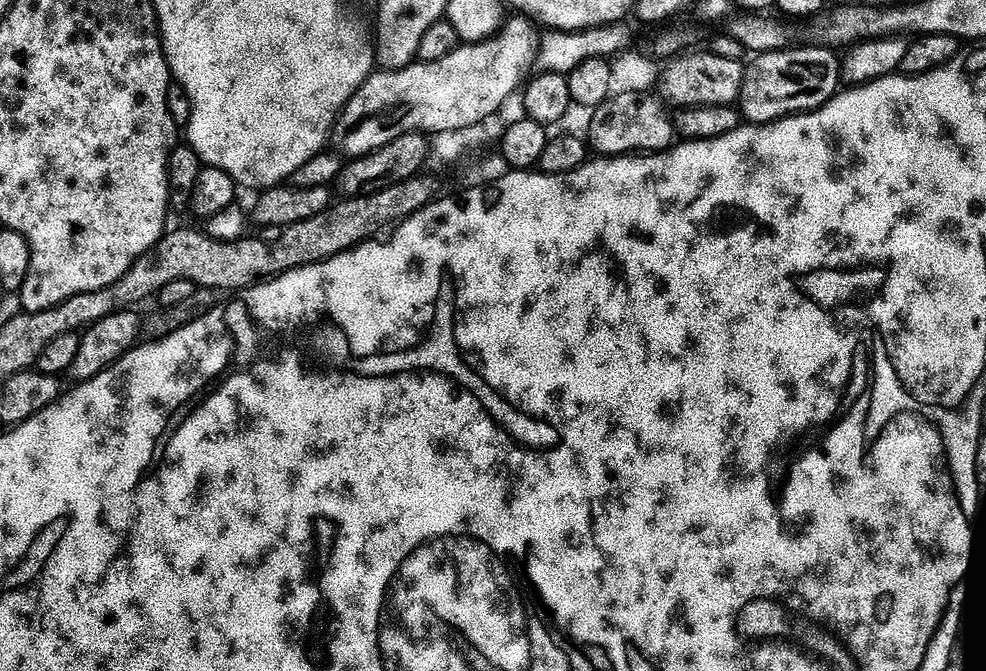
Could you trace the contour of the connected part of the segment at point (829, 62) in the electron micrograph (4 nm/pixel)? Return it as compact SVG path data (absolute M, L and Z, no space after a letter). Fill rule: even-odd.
M789 46L783 50L768 50L763 54L757 55L756 61L751 65L747 65L744 86L742 88L742 94L738 101L738 107L742 113L743 119L747 121L748 124L773 124L776 120L783 120L785 116L795 116L797 114L807 114L810 112L815 112L816 109L820 108L824 104L827 104L833 96L837 95L842 88L842 60L839 55L835 56L828 48L820 48L824 46L812 46L816 48L796 48L800 46Z

